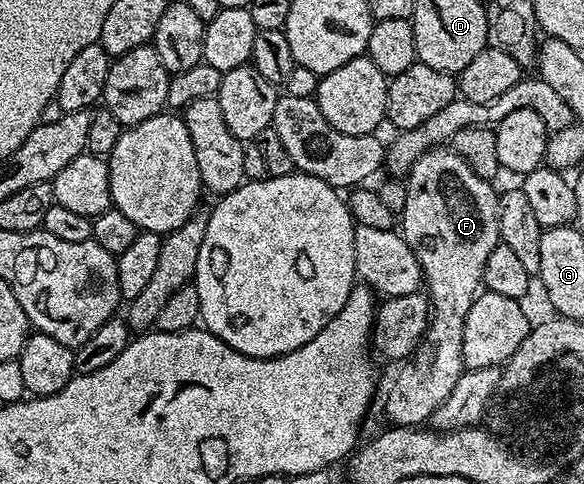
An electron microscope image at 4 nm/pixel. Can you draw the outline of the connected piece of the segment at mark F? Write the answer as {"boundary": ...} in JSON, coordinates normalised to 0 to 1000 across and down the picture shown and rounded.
{"boundary":[[[743,306],[735,310],[724,322],[717,322],[717,331],[711,335],[697,362],[693,386],[697,388],[697,413],[690,421],[690,430],[683,438],[683,481],[692,492],[697,506],[711,521],[711,529],[721,548],[721,564],[724,568],[726,589],[731,593],[731,614],[738,626],[738,649],[735,676],[728,682],[728,694],[721,700],[719,715],[707,725],[704,738],[692,750],[693,756],[680,773],[680,783],[666,798],[666,808],[659,814],[659,855],[664,868],[675,880],[721,880],[733,874],[741,862],[745,843],[752,843],[752,835],[759,835],[759,826],[765,826],[765,818],[772,818],[772,802],[779,802],[779,793],[786,787],[786,777],[795,773],[796,746],[789,729],[793,727],[793,669],[800,645],[807,636],[807,628],[817,618],[820,601],[825,597],[827,554],[834,545],[834,529],[841,529],[841,521],[858,500],[858,481],[854,479],[854,421],[851,419],[853,395],[844,395],[846,378],[834,368],[822,368],[812,351],[800,339],[800,331],[793,331],[793,322],[781,318],[772,306]]]}

